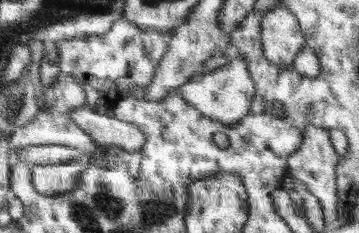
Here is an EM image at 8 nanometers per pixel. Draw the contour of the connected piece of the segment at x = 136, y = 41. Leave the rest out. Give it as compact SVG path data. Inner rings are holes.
M122 18L100 36L77 36L54 43L61 74L74 77L85 93L87 107L96 109L100 105L114 106L128 97L135 87L146 89L153 79L159 60L167 51L169 40L169 32L144 30Z

